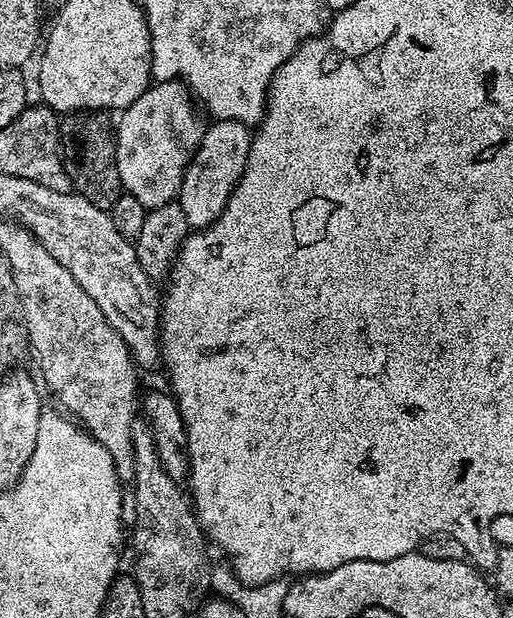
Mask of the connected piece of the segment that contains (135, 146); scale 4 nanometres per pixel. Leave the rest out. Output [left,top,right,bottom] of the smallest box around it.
[115,81,204,211]

